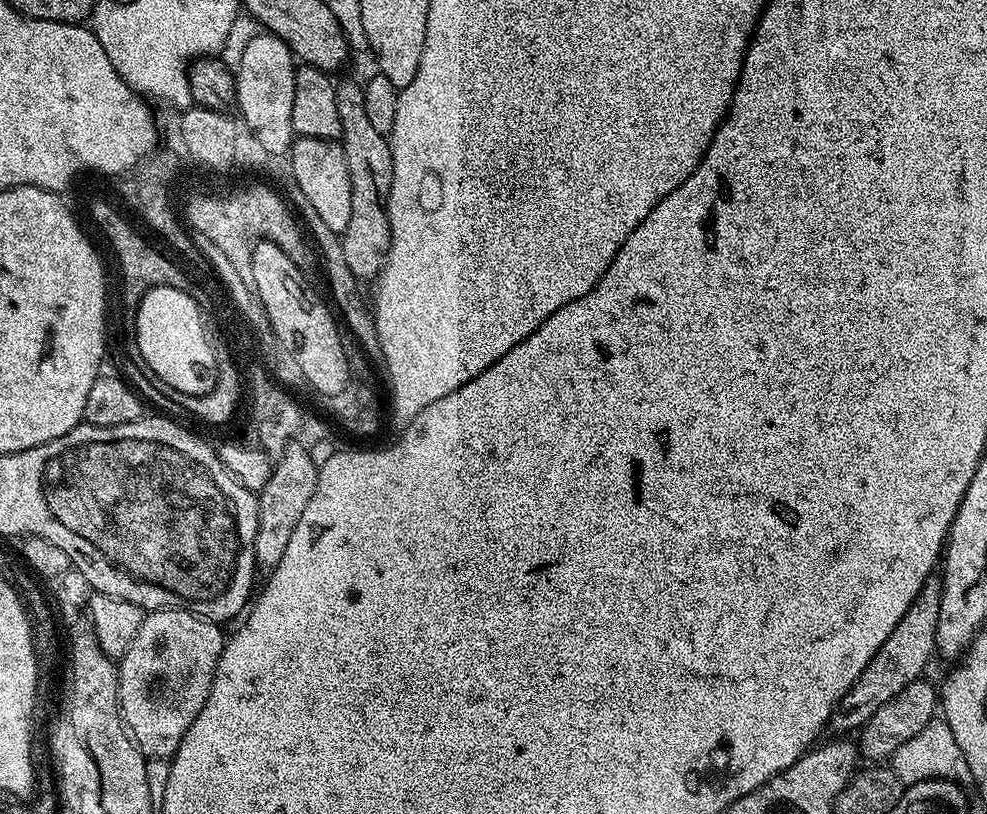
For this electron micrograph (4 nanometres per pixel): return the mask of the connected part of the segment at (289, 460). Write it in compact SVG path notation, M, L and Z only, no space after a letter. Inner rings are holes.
M293 442L279 453L275 461L270 482L258 494L258 534L256 535L256 562L261 569L271 570L282 562L282 554L294 535L294 526L298 526L298 518L302 518L310 498L314 498L314 490L318 482L319 467L312 460L311 451L303 448L300 442Z

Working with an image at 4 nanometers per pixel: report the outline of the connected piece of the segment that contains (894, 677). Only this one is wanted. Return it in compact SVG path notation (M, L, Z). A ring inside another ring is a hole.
M939 575L928 577L922 590L902 618L898 626L894 626L894 634L882 642L878 654L874 654L872 661L862 670L862 674L850 686L850 690L832 713L830 721L831 731L836 734L852 734L863 728L864 724L879 710L886 706L894 694L902 694L906 686L925 675L924 667L931 662L932 656L937 655L936 631L938 630L938 610L940 609L940 595L942 594L942 580Z

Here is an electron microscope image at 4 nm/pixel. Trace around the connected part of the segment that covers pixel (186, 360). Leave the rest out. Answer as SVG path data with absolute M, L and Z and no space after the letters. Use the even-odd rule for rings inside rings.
M168 288L150 290L148 300L136 308L134 325L134 343L167 385L176 390L184 388L182 392L204 392L204 388L212 388L212 352L204 344L200 320L196 320L196 304L188 296L180 296L179 290Z

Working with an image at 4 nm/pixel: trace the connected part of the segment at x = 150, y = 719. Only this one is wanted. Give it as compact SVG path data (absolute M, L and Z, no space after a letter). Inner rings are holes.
M157 608L149 611L144 617L142 626L138 630L138 638L134 638L134 642L130 646L130 650L126 650L126 654L119 657L118 667L120 669L120 715L124 718L124 727L128 729L133 740L136 741L136 747L144 753L145 757L154 760L168 760L178 750L178 746L182 742L182 738L186 734L186 730L190 730L190 726L194 722L194 718L198 718L198 714L202 710L202 706L206 706L206 698L212 689L214 682L214 674L218 666L218 658L222 654L226 643L225 633L220 633L221 625L219 623L205 620L202 616L197 616L194 612L185 612L183 608Z

